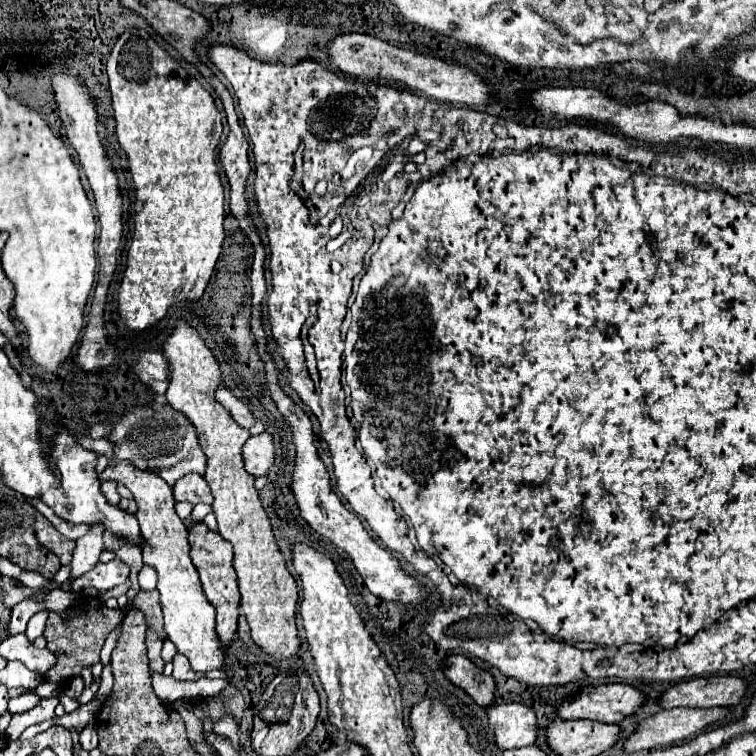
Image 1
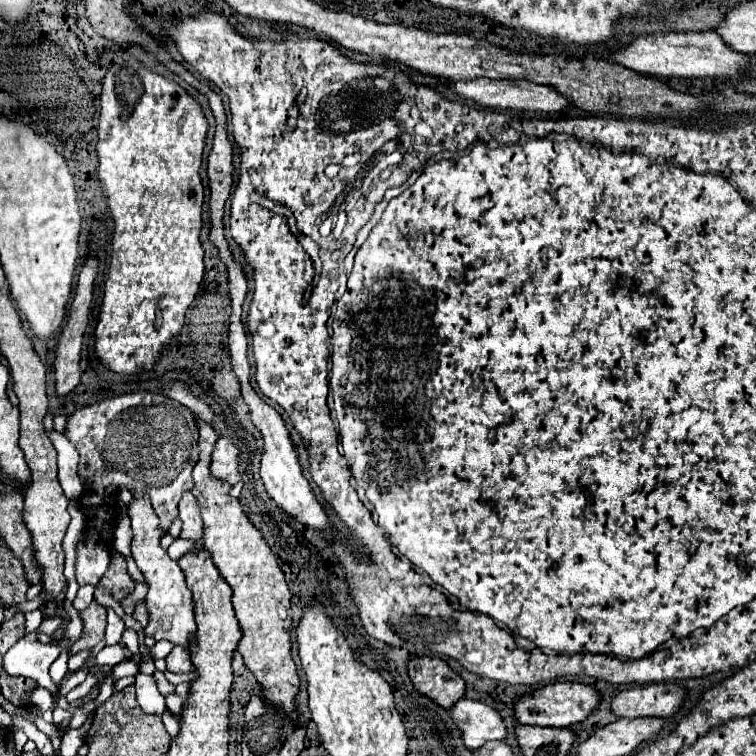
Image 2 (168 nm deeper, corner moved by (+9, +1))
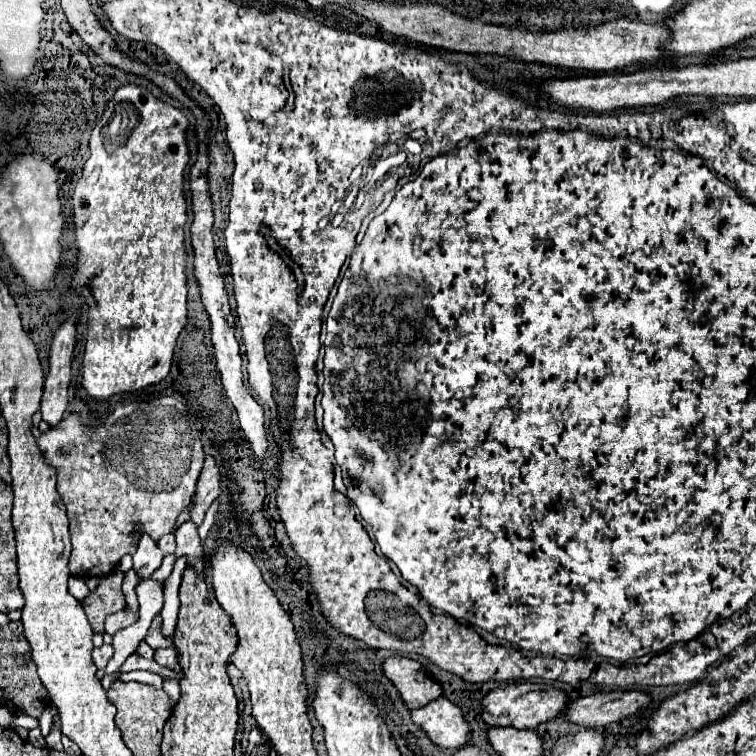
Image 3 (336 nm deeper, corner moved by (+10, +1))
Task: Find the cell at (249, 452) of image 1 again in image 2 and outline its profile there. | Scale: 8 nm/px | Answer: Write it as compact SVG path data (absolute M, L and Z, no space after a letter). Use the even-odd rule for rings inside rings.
M221 436L217 440L217 448L213 452L211 460L211 472L213 476L219 476L223 480L229 480L229 484L237 484L242 480L243 473L239 474L239 456L244 453L239 450L237 442L229 436Z

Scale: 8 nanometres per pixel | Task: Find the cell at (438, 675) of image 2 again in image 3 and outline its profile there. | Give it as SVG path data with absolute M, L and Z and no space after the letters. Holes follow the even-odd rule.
M390 656L382 662L384 676L396 686L404 704L414 710L422 708L424 704L442 696L442 686L432 680L428 672L420 666L420 662L404 658L404 656Z

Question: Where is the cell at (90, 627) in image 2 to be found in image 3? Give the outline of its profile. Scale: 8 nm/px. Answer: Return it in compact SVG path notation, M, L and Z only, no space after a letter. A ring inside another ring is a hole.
M113 570L104 578L100 578L98 588L82 602L94 632L104 632L104 618L124 608L122 578L124 578L124 572Z

